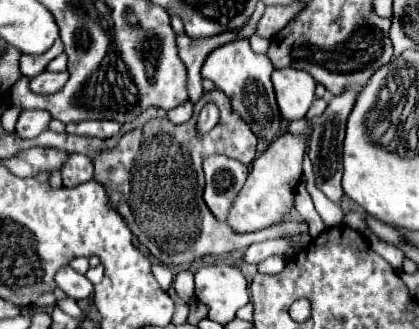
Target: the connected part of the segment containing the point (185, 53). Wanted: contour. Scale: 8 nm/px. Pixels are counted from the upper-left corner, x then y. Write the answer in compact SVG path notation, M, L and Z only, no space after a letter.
M230 30L230 34L216 34L214 38L190 38L186 32L176 34L178 54L180 54L180 58L182 58L182 62L186 64L186 70L188 70L188 90L190 90L192 102L198 102L204 94L202 78L200 78L202 62L206 60L206 56L214 48L234 40L236 36L238 36L238 30Z

